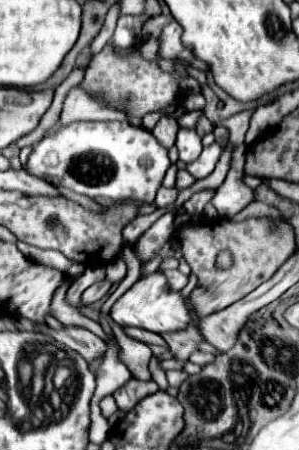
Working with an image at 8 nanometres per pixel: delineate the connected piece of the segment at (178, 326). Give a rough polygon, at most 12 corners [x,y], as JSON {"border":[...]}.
{"border":[[161,272],[139,278],[111,308],[121,326],[183,330],[191,314]]}

